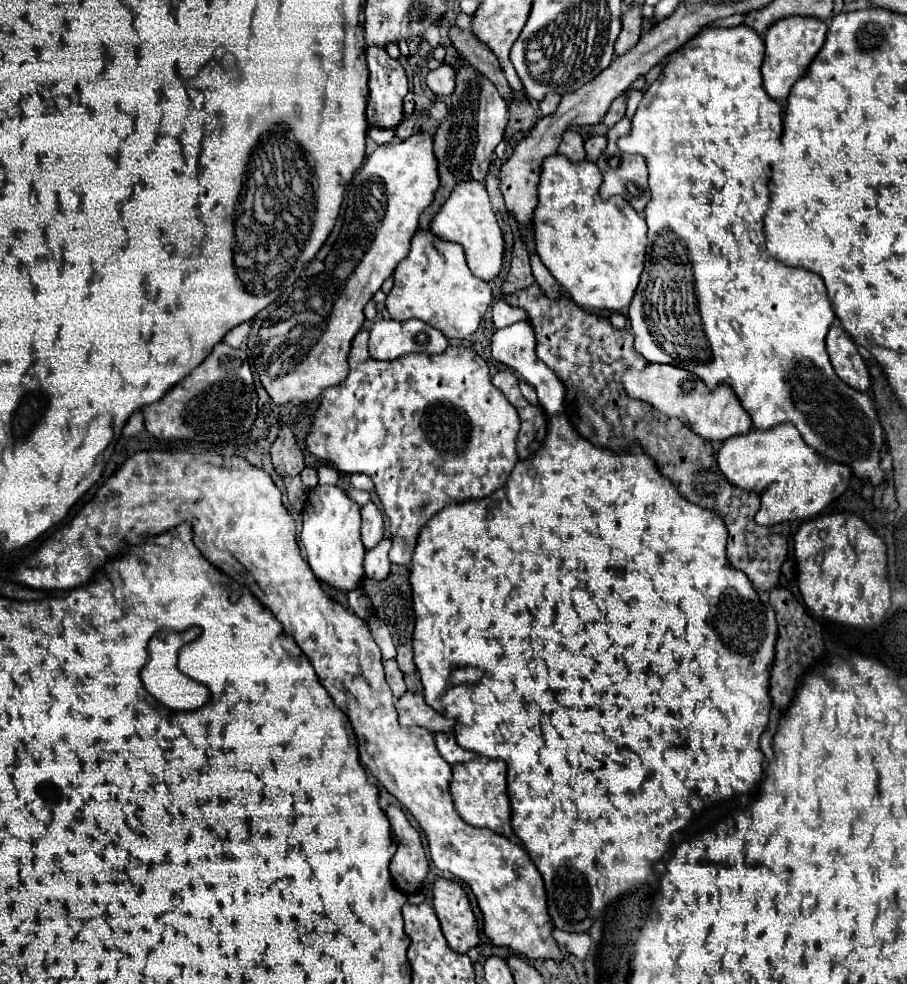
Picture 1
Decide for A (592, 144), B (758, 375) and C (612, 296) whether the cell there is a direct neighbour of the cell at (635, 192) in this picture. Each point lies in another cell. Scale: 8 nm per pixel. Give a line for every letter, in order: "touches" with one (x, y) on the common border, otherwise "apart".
A: touches (604, 149)
B: touches (645, 163)
C: touches (614, 195)

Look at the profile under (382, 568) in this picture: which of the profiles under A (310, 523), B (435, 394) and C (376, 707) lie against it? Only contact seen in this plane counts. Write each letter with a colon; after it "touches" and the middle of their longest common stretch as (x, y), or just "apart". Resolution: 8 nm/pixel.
A: touches (363, 564)
B: touches (388, 552)
C: apart

